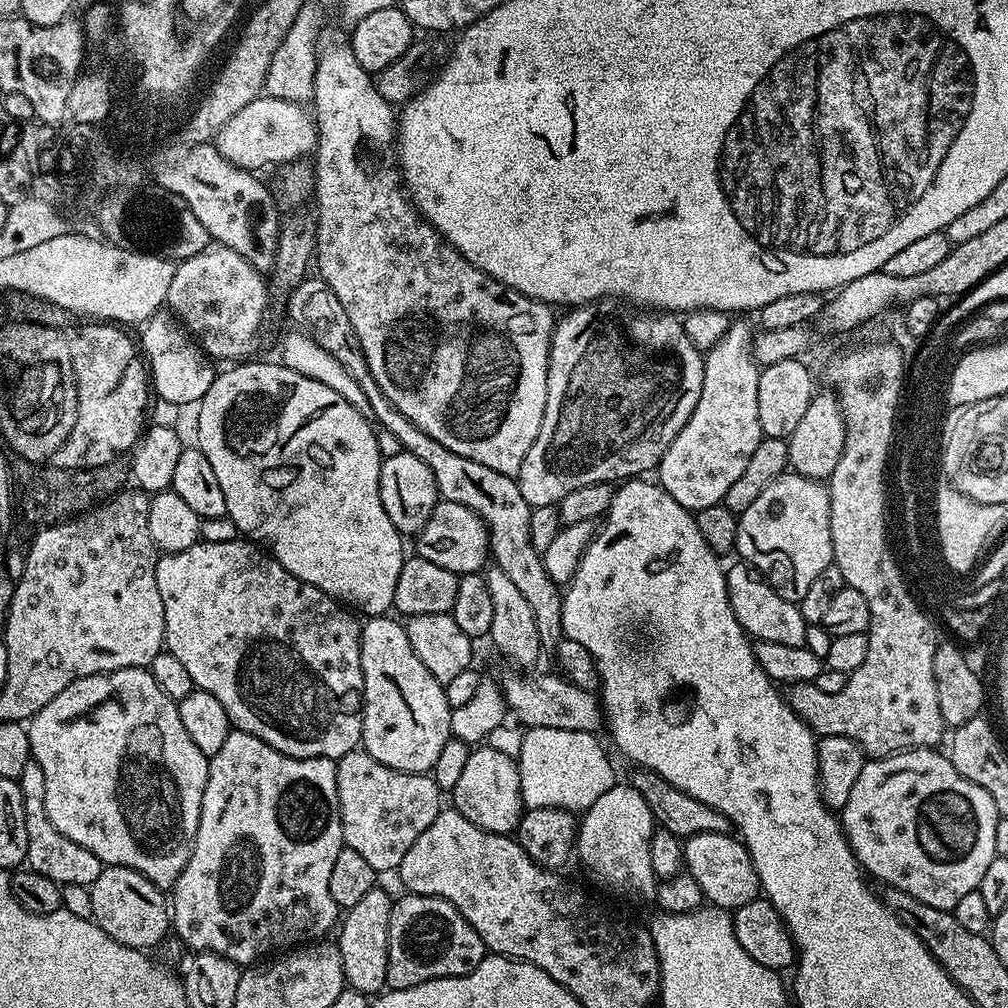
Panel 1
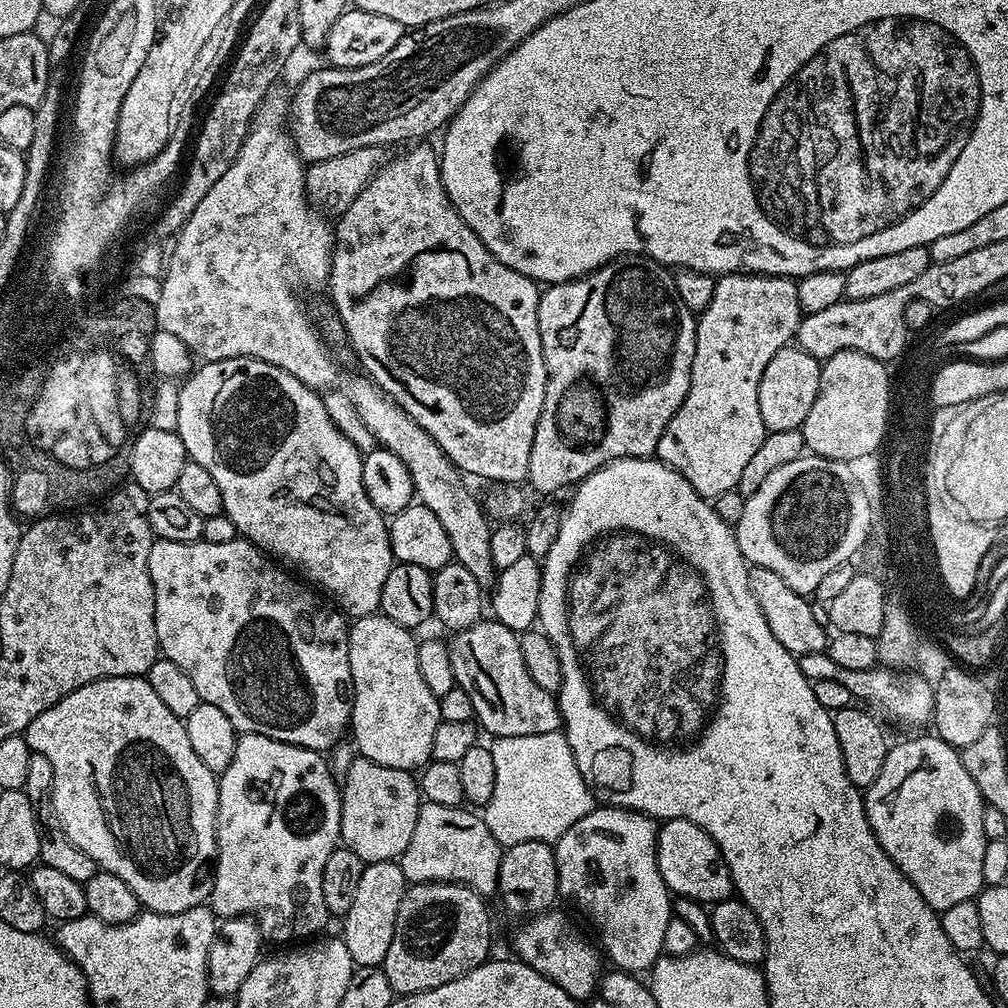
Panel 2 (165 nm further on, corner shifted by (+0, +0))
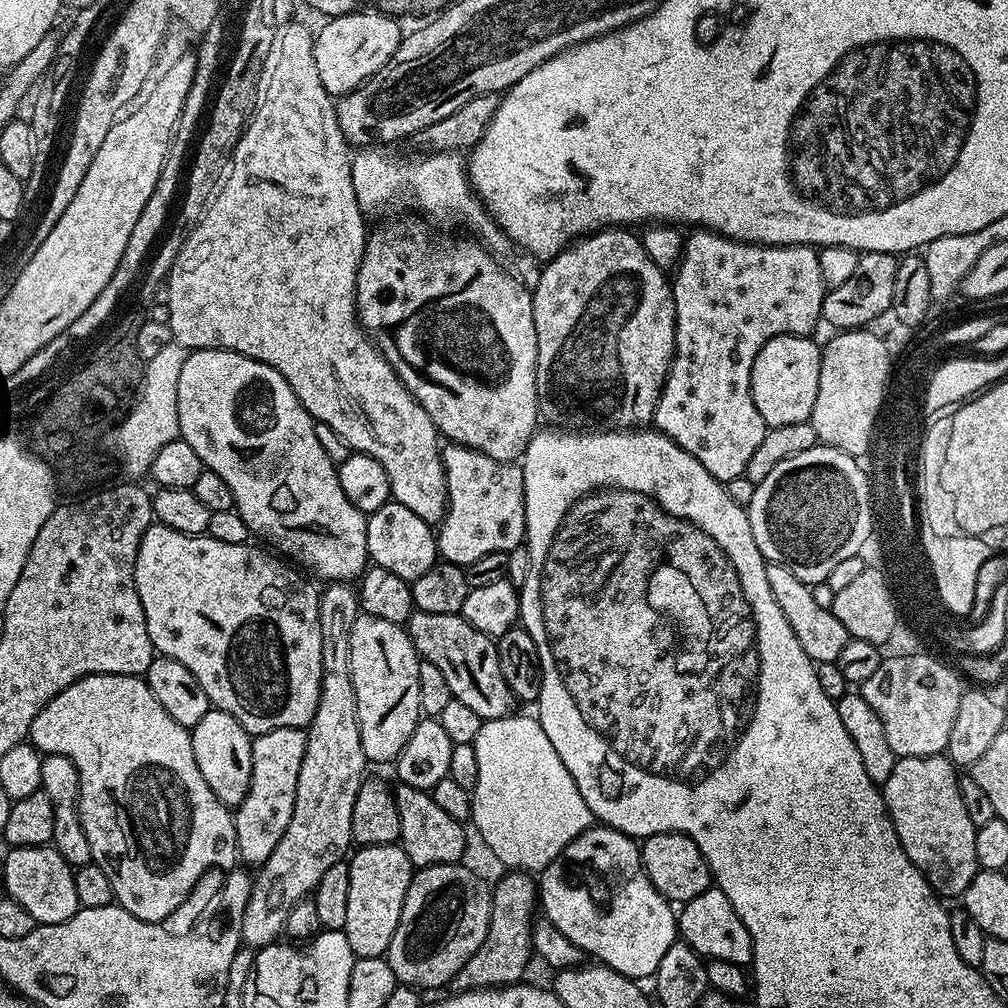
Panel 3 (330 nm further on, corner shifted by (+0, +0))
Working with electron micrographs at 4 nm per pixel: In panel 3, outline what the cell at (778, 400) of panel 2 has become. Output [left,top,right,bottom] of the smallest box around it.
[752,336,821,428]

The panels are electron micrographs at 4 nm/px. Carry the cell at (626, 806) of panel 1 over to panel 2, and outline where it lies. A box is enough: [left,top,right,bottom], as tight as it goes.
[554,806,673,973]

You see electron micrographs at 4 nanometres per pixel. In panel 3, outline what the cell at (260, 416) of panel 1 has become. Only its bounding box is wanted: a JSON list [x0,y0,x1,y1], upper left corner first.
[178,348,370,582]

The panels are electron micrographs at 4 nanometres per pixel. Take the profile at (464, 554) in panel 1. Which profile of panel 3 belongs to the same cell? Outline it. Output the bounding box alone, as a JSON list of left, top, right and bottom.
[368,502,437,582]

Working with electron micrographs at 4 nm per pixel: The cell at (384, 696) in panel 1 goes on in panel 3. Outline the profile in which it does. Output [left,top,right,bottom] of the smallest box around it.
[350,614,422,761]

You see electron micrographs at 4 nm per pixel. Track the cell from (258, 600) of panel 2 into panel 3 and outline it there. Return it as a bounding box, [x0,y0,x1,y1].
[134,522,322,734]

